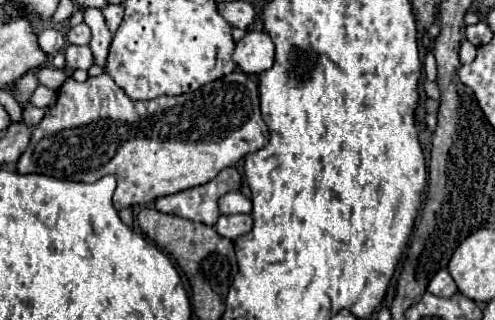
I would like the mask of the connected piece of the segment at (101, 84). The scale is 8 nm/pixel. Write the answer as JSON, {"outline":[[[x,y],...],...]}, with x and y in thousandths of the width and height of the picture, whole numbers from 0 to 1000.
{"outline":[[[473,219],[469,231],[412,263],[396,288],[364,300],[319,300],[311,313],[275,319],[263,313],[230,250],[206,225],[202,238],[154,256],[137,244],[117,281],[113,331],[85,369],[65,406],[65,438],[53,475],[36,500],[36,538],[44,544],[93,544],[121,563],[194,569],[214,544],[234,550],[238,581],[230,600],[234,656],[275,638],[299,638],[323,613],[356,606],[376,588],[392,588],[424,569],[444,531],[473,519],[501,475],[525,469],[541,444],[541,400],[525,363],[521,263],[509,238]]]}

